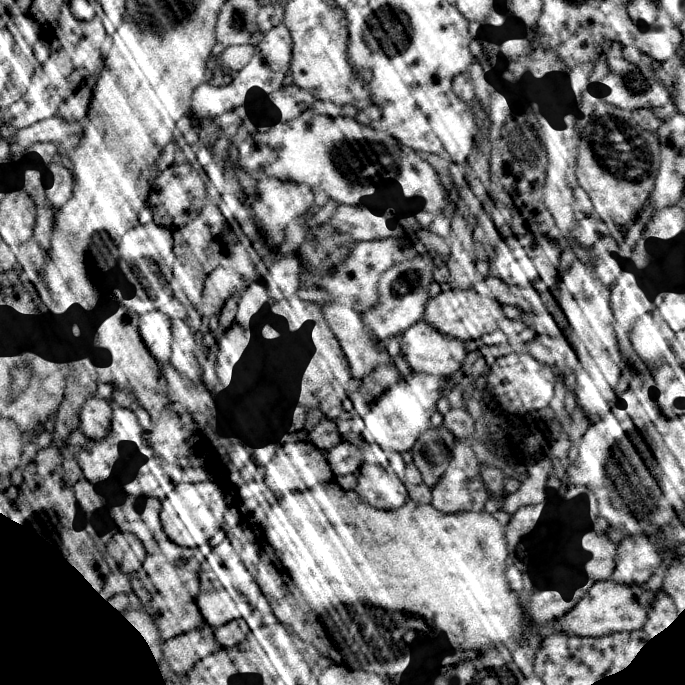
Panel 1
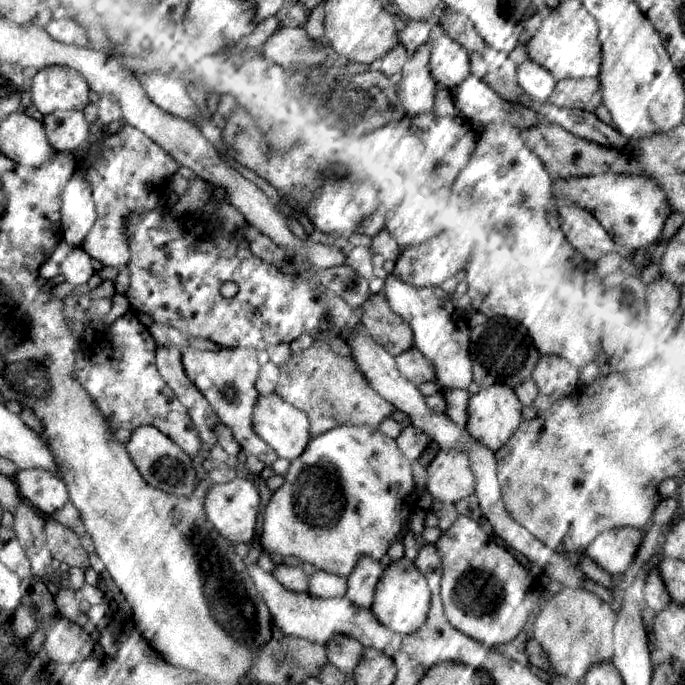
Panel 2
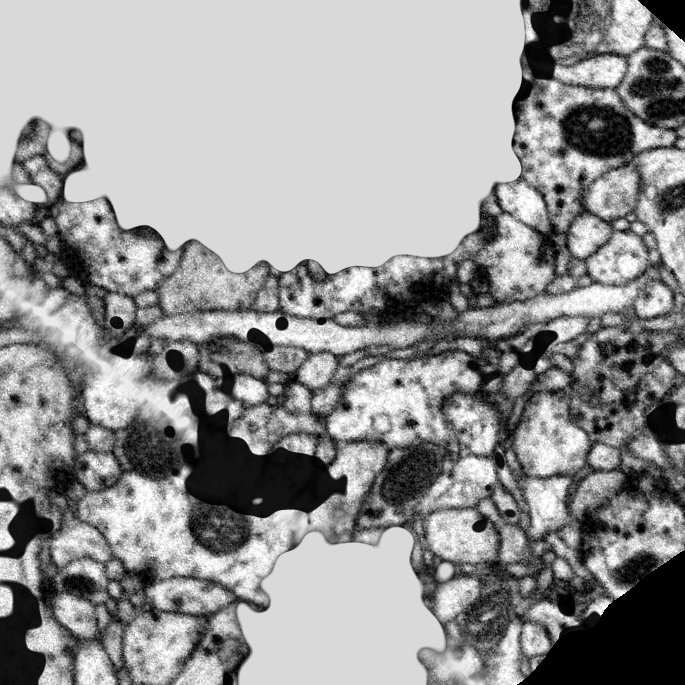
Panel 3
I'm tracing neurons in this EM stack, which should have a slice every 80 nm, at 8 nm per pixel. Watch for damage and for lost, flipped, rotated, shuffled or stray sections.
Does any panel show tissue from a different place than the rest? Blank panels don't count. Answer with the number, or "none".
none

